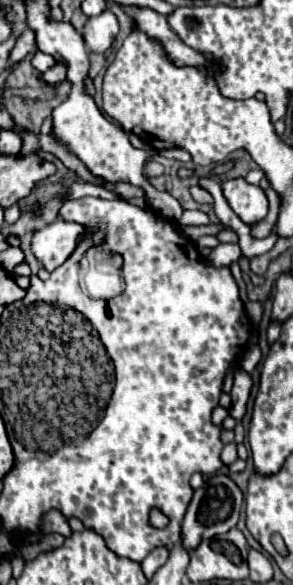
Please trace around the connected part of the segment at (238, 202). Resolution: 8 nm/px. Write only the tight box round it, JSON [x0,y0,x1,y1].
[223,179,267,225]

